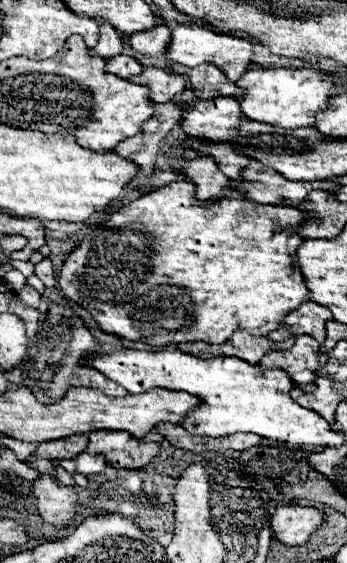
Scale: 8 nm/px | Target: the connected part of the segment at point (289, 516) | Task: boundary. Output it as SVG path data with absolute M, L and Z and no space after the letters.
M285 504L277 506L271 528L275 536L289 546L305 544L309 536L325 522L325 514L315 506L295 506Z

